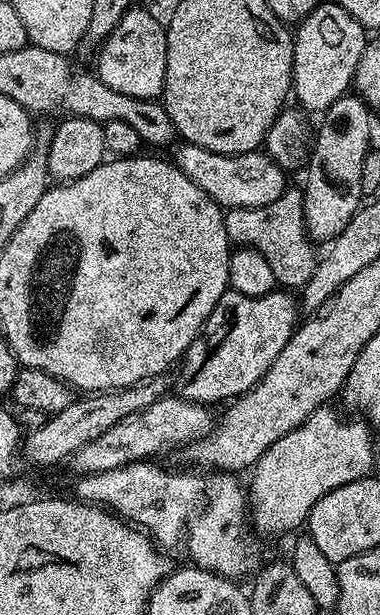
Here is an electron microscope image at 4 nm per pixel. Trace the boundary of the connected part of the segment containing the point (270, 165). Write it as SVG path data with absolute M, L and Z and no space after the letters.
M192 142L176 145L174 150L173 161L179 170L224 208L261 208L273 204L273 200L280 198L289 186L285 170L266 152L250 150L244 154L218 154Z

